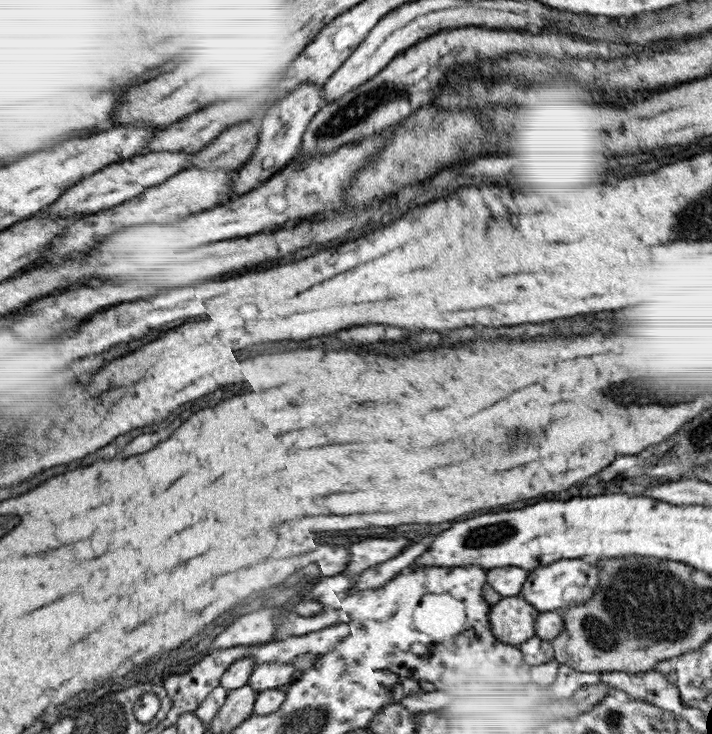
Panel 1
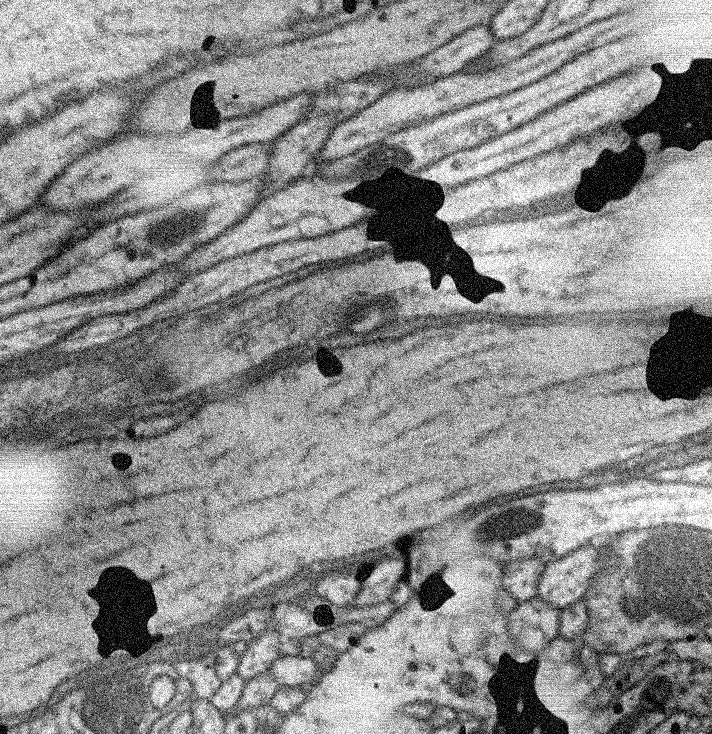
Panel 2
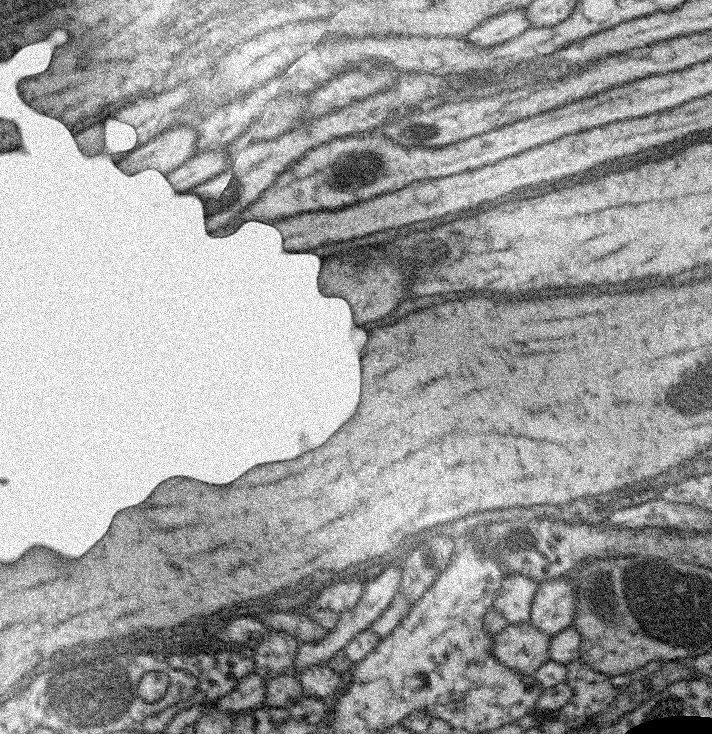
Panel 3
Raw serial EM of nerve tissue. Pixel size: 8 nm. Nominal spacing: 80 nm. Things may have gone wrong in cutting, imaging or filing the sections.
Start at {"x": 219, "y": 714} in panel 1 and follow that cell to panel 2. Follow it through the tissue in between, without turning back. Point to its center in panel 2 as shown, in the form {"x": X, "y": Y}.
{"x": 258, "y": 691}

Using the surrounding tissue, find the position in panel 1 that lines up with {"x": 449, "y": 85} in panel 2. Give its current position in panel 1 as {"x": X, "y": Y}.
{"x": 443, "y": 2}

